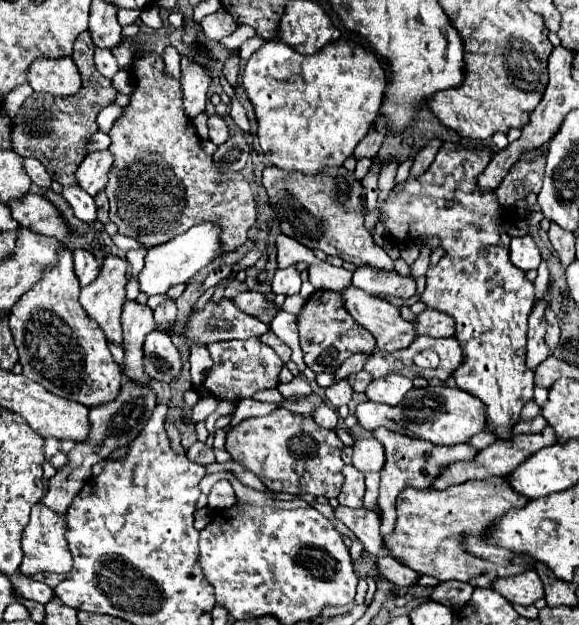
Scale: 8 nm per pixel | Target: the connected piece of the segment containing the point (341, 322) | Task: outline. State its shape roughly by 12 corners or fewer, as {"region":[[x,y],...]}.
{"region":[[315,291],[297,317],[305,363],[333,373],[375,349],[339,293]]}

